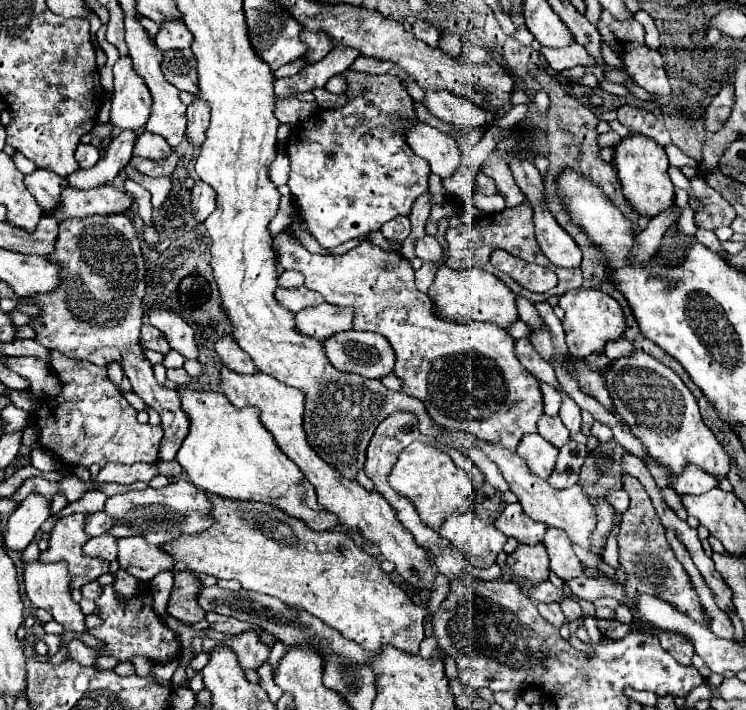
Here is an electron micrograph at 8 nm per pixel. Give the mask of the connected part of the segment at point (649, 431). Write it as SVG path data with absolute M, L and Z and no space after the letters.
M635 350L627 358L613 360L603 370L603 378L615 410L625 418L631 432L641 440L649 454L671 474L679 476L689 462L701 466L715 478L729 472L729 456L703 424L695 396L671 368L645 352Z

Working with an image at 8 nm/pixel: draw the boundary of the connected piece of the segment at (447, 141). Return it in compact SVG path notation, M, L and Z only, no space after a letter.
M411 122L409 128L403 130L403 136L411 150L425 158L431 166L431 172L441 178L449 178L457 166L465 164L457 142L425 122Z

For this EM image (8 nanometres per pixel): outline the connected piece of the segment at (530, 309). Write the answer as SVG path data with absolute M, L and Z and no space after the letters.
M517 296L515 302L517 302L519 316L521 316L521 320L523 320L525 324L529 324L531 328L537 328L537 324L539 324L539 326L543 324L541 318L539 318L539 314L537 314L537 310L535 310L535 306L533 306L533 302L529 302L527 298L521 298L521 296Z

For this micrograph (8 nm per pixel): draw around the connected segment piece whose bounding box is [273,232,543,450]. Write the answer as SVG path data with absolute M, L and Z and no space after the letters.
M279 232L273 238L273 252L283 270L299 270L305 276L305 288L321 292L329 304L355 308L353 330L377 332L389 340L397 356L393 374L401 380L401 390L427 404L427 414L439 426L471 432L487 442L499 442L509 450L517 448L523 434L537 432L537 422L543 416L541 382L519 364L515 356L515 340L497 324L461 324L441 320L433 312L429 296L415 288L413 268L407 258L395 252L385 252L369 240L361 240L359 246L341 256L311 254L295 236L287 232Z

